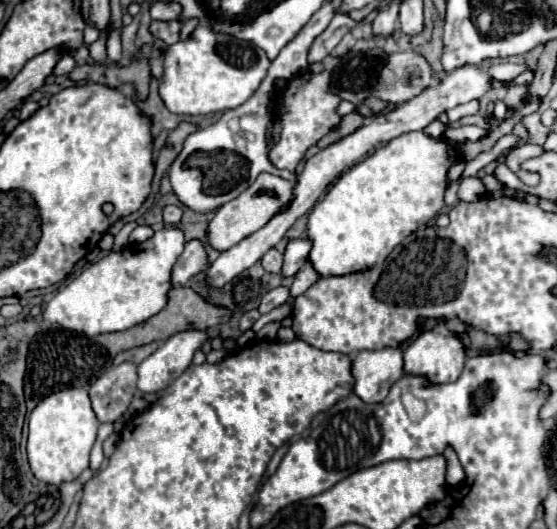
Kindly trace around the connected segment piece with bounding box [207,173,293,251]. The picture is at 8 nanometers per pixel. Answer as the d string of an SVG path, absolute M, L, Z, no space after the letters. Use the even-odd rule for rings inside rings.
M261 173L253 185L249 185L237 199L229 201L225 207L215 211L215 217L209 223L209 235L207 243L215 247L217 251L227 251L247 235L255 233L259 229L259 223L267 223L277 211L281 211L289 199L291 199L293 183L271 173Z

